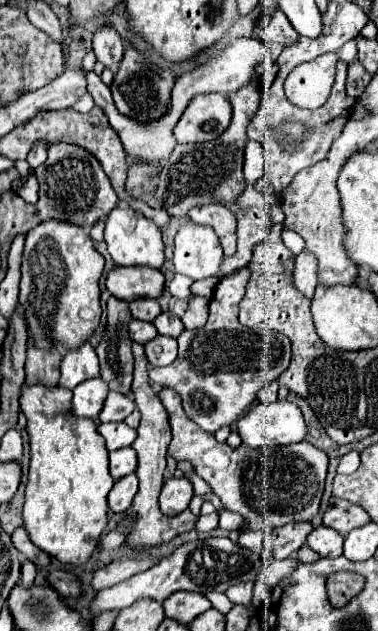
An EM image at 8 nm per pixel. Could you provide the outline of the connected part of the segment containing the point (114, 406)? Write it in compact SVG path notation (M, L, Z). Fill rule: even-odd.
M109 392L107 402L99 414L99 422L121 422L135 410L135 402L119 392Z

